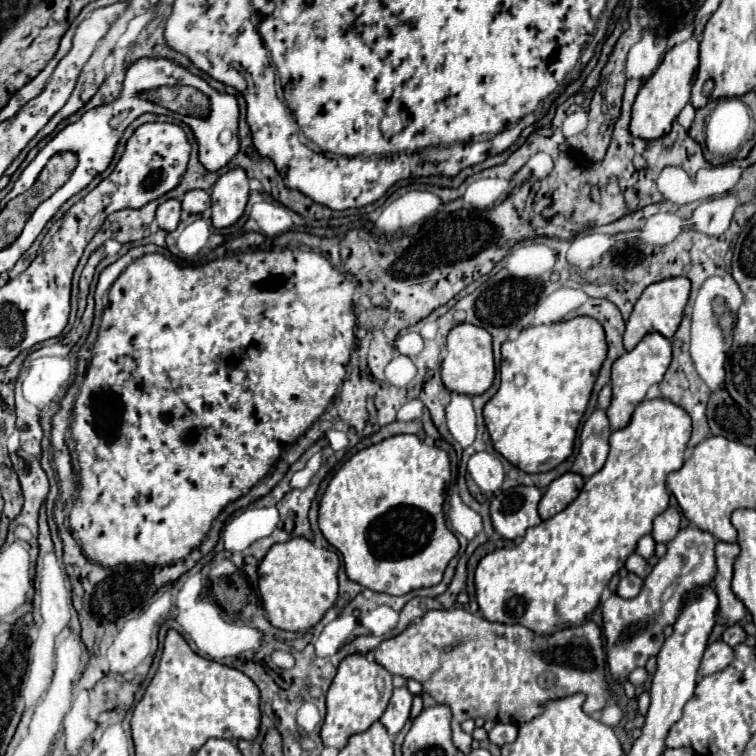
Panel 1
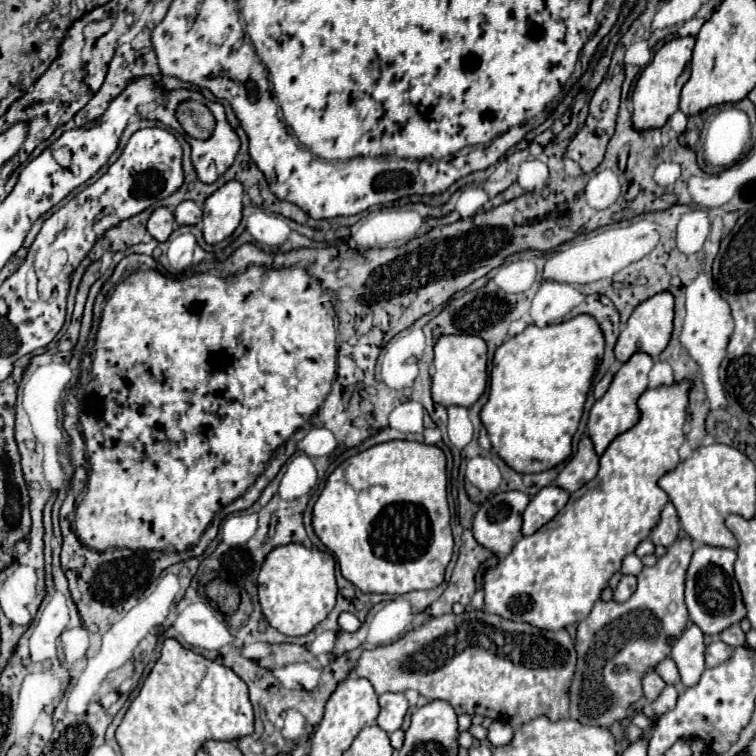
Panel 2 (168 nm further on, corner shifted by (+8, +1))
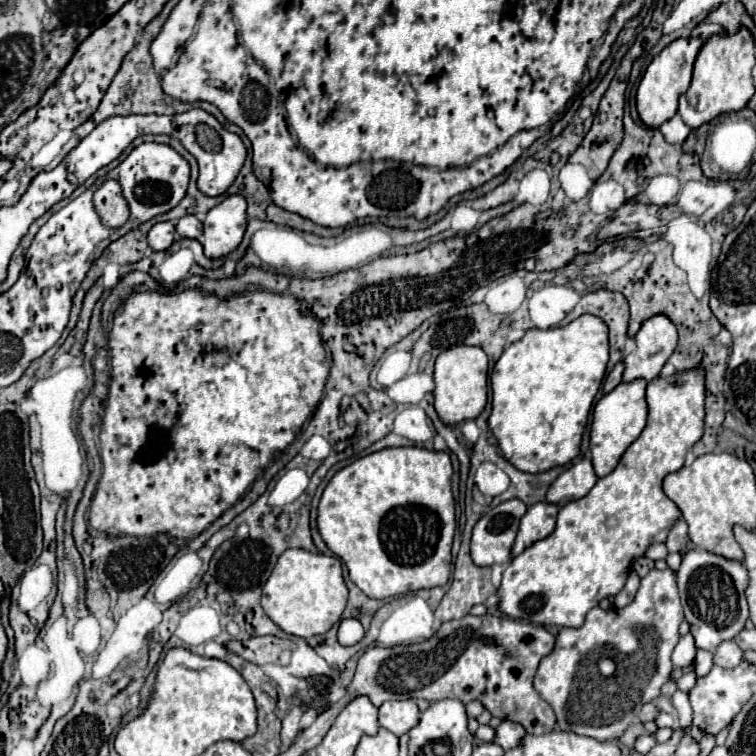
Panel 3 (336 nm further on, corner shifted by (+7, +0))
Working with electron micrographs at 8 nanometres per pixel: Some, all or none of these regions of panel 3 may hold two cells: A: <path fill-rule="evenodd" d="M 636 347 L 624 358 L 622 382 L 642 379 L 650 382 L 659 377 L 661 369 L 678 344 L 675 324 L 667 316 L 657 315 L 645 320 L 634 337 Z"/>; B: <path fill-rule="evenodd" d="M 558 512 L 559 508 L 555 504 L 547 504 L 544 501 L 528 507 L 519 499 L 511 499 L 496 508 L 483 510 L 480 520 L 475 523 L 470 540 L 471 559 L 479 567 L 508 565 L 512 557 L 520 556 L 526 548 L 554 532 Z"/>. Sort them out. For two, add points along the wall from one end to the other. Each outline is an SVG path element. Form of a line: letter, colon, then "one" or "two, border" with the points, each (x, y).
A: one
B: two, border (528, 507), (519, 521), (518, 530), (511, 547), (512, 556)

